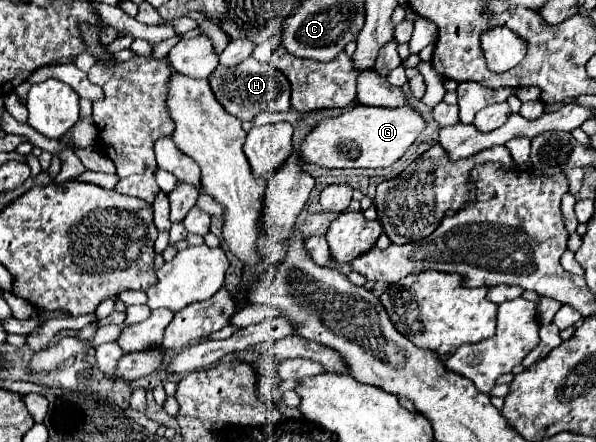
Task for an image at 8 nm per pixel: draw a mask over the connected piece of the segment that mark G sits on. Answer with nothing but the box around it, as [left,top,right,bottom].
[296,104,424,168]

